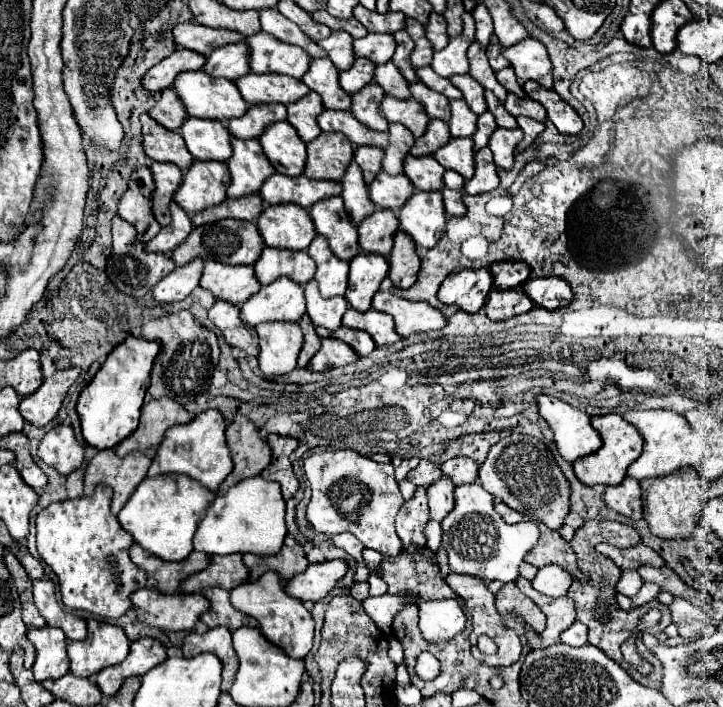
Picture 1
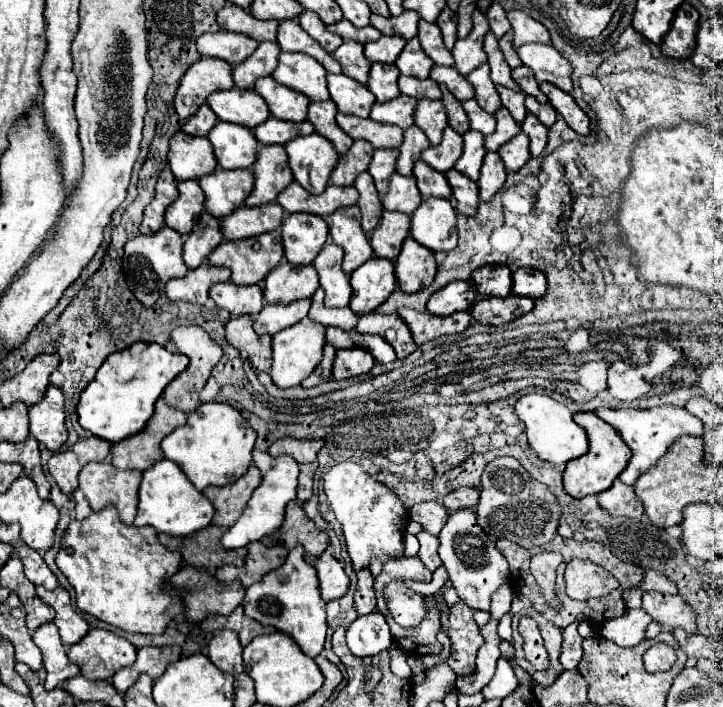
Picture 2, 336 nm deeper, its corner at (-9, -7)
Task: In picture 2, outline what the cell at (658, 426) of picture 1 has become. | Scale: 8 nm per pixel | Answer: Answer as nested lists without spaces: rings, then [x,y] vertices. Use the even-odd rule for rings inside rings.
[[[663,405],[663,407],[655,407],[655,409],[599,409],[597,415],[609,423],[621,437],[623,441],[629,445],[629,449],[633,451],[633,457],[629,461],[629,465],[625,467],[625,471],[619,475],[619,479],[625,485],[635,485],[635,481],[649,471],[669,449],[671,445],[685,437],[703,437],[703,423],[693,417],[691,413],[687,413],[681,407],[671,407],[671,405]]]

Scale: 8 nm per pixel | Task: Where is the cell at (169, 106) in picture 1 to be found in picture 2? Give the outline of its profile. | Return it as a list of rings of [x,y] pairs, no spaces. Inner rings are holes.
[[[203,103],[195,115],[191,115],[189,119],[185,119],[181,131],[195,135],[195,137],[205,137],[209,133],[209,129],[217,123],[215,113],[211,111],[211,107],[207,103]]]

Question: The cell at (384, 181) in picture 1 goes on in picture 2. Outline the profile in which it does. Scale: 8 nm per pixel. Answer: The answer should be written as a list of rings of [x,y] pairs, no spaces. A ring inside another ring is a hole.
[[[393,173],[391,183],[389,183],[389,191],[383,197],[383,207],[387,211],[401,211],[405,215],[411,215],[421,203],[421,193],[415,185],[415,177],[413,175],[399,175]]]

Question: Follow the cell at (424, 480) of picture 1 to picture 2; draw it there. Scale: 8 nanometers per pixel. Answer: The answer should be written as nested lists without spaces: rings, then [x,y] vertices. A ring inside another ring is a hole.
[[[423,501],[409,509],[409,517],[421,523],[423,529],[431,533],[439,533],[449,517],[449,511],[445,509],[445,505],[441,505],[441,501]]]

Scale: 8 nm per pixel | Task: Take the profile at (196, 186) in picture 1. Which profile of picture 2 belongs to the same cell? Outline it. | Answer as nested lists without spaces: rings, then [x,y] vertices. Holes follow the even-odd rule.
[[[217,169],[199,179],[199,185],[205,193],[205,211],[217,219],[231,215],[243,205],[247,195],[253,189],[253,171],[251,169]]]

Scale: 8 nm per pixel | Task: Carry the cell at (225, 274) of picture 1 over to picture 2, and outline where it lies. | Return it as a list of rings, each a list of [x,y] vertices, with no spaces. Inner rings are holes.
[[[225,281],[213,285],[209,297],[231,315],[255,315],[263,307],[263,289],[259,285],[235,285]]]

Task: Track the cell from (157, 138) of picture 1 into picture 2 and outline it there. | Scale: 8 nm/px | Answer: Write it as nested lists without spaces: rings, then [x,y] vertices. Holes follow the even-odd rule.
[[[183,131],[173,135],[167,161],[177,181],[199,179],[217,169],[217,161],[209,139],[191,137]]]

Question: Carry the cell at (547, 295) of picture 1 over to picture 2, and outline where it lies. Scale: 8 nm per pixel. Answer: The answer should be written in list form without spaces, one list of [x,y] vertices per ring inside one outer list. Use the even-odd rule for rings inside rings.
[[[517,269],[513,273],[511,293],[521,295],[521,297],[531,297],[531,299],[543,297],[547,293],[545,273],[537,271],[537,269]]]

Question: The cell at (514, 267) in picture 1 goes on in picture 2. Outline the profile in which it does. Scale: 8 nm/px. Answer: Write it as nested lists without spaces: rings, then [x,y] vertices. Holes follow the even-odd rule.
[[[487,265],[477,269],[477,273],[471,277],[475,281],[475,287],[483,295],[491,297],[507,297],[511,295],[511,269],[507,265]]]

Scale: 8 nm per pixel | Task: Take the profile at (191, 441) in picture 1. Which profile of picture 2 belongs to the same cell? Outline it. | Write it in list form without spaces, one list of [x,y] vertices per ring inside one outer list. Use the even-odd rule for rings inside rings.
[[[201,403],[197,411],[187,417],[183,427],[161,441],[163,455],[177,463],[199,491],[207,485],[227,485],[239,479],[251,465],[253,445],[255,431],[237,409],[225,403]]]

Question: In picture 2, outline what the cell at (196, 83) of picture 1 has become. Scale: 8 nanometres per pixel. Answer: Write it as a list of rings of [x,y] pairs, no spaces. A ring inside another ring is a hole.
[[[225,89],[207,97],[207,105],[213,109],[219,121],[237,123],[247,129],[255,129],[269,117],[265,101],[251,89]]]

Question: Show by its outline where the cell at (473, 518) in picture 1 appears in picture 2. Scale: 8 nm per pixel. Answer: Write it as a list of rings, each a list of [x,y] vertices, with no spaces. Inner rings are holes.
[[[473,507],[457,509],[449,515],[445,527],[439,533],[439,557],[449,573],[449,581],[455,585],[457,595],[471,607],[489,611],[493,593],[509,583],[509,565],[503,553],[495,547],[495,539],[491,539],[479,525],[477,513]]]

